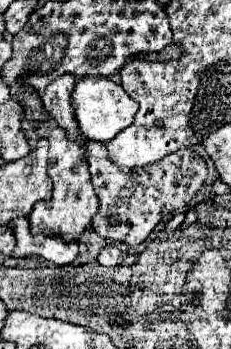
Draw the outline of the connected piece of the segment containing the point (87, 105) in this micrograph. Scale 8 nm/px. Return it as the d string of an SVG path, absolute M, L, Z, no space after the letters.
M84 77L76 83L72 105L76 109L78 125L86 139L90 141L110 141L114 139L124 127L128 127L134 121L134 115L138 113L138 103L124 91L122 85L114 83L110 77Z

